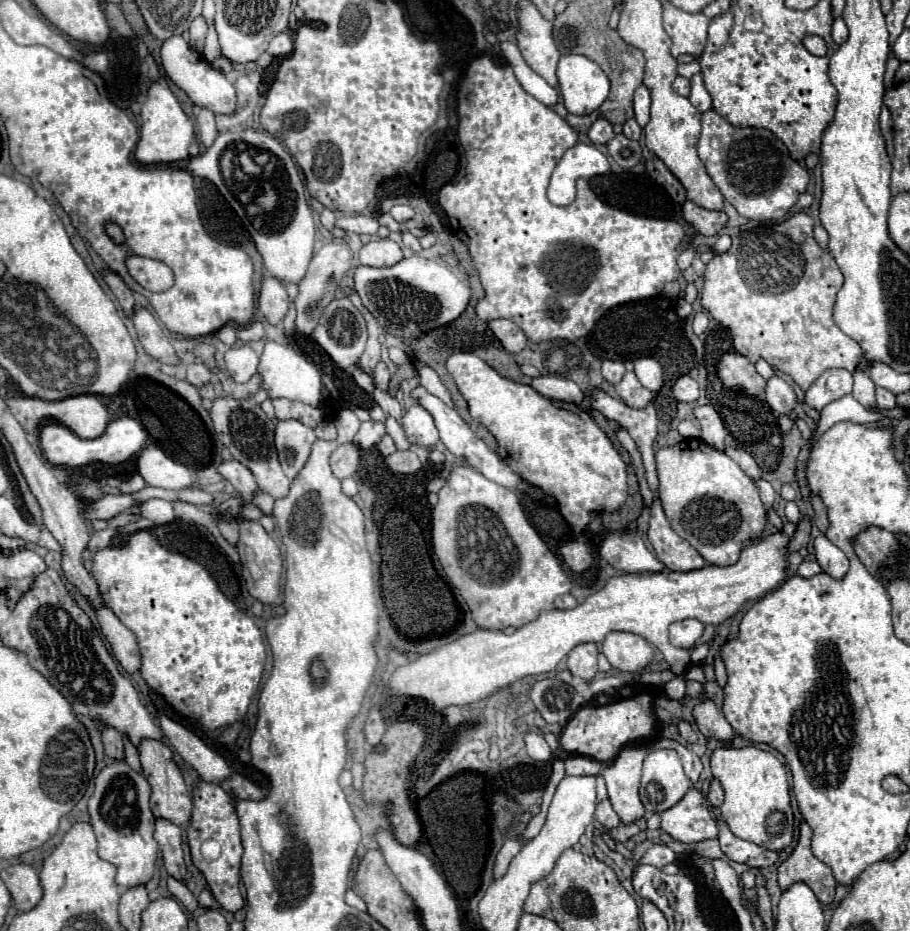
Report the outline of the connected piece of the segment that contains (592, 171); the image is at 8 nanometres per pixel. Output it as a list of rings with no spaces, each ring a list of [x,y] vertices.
[[[579,142],[577,146],[569,148],[557,164],[549,184],[549,200],[557,206],[561,204],[561,198],[573,200],[577,178],[593,178],[605,174],[607,170],[609,160],[605,154],[601,154],[593,144]]]

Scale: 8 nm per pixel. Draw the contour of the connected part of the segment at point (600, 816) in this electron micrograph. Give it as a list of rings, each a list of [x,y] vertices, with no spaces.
[[[605,798],[605,800],[601,800],[601,802],[597,804],[595,818],[597,818],[605,828],[615,828],[615,826],[621,822],[621,820],[619,820],[619,816],[617,816],[617,812],[613,810],[613,806],[611,806],[609,798]]]

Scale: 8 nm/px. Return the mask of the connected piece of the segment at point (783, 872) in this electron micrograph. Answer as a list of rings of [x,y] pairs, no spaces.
[[[803,821],[800,825],[800,836],[795,850],[791,856],[778,867],[777,880],[781,890],[789,888],[793,882],[805,882],[813,888],[815,896],[823,902],[829,904],[833,902],[837,882],[833,878],[833,872],[829,866],[817,860],[813,856],[811,848],[811,839],[813,832],[809,825]]]

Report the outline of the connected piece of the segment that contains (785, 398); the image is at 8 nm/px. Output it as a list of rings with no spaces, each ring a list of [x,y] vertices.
[[[779,376],[771,378],[767,382],[765,388],[765,396],[767,396],[767,404],[779,412],[779,414],[791,414],[795,404],[797,404],[797,394],[793,392],[793,388]]]

